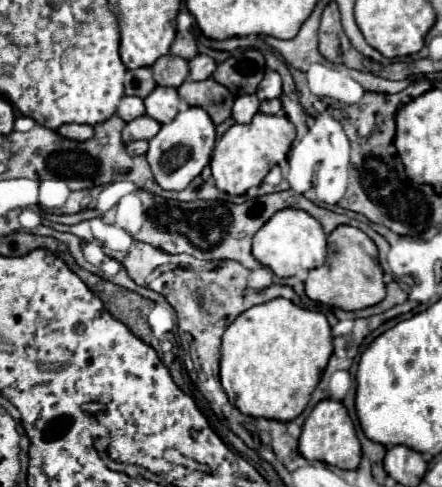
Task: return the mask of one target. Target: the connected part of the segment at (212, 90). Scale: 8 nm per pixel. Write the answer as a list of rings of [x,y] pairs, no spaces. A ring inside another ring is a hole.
[[[212,78],[202,80],[202,82],[186,80],[178,88],[178,94],[180,94],[180,100],[184,100],[188,106],[204,108],[214,124],[220,124],[226,118],[230,118],[230,110],[232,110],[232,104],[234,104],[234,94],[228,88],[220,86]]]

